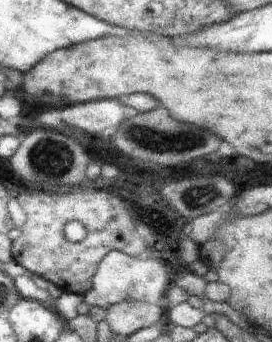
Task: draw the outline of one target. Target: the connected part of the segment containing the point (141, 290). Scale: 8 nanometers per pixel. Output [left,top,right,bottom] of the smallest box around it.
[83,251,168,310]

